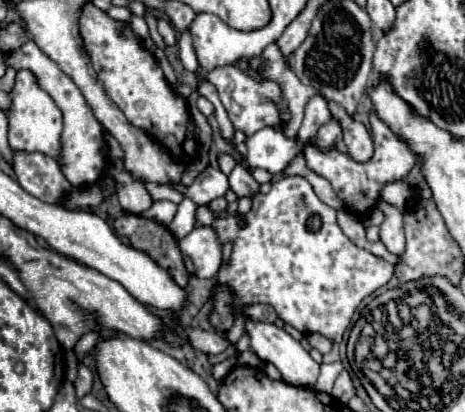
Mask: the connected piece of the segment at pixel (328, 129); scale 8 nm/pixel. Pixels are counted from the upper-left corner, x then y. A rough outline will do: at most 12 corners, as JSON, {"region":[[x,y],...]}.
{"region":[[336,120],[320,126],[314,148],[328,152],[342,140]]}

